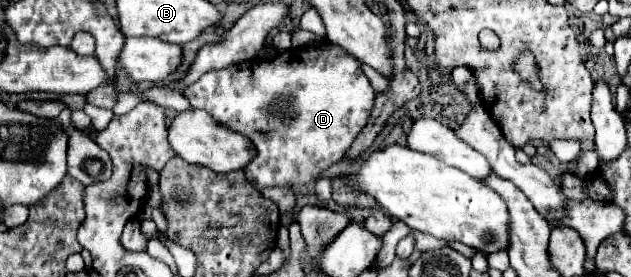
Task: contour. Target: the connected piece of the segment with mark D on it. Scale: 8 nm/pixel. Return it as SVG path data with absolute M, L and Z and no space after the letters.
M336 44L324 46L320 58L302 60L292 54L280 54L272 60L238 62L220 70L210 70L196 84L188 86L184 96L192 108L206 110L218 124L246 136L254 144L256 156L248 162L244 174L260 192L276 186L306 186L320 178L322 172L346 156L374 104L374 88L360 70L358 60Z

